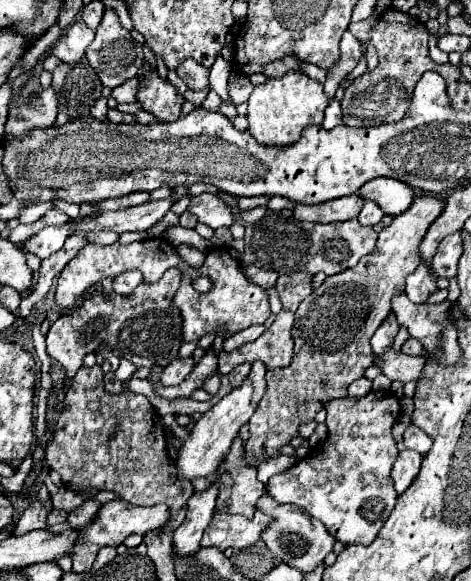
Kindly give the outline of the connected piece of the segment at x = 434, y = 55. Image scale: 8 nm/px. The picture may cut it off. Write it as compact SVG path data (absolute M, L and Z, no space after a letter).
M431 35L428 42L429 55L437 64L446 64L449 62L448 53L440 50L437 45L437 38Z

